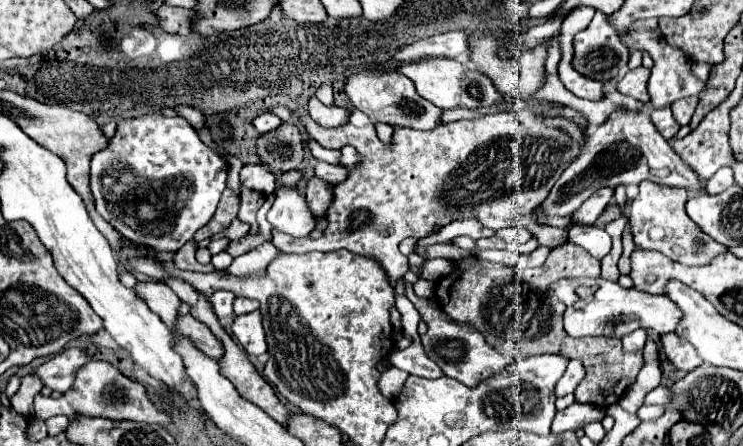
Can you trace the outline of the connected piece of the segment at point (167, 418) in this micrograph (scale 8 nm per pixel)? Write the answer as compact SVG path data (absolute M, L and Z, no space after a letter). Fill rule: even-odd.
M89 361L85 367L81 367L81 373L77 373L75 387L63 393L55 401L37 401L34 404L35 415L39 419L49 419L51 415L65 415L69 419L73 417L103 417L111 421L143 421L143 423L157 423L161 427L171 425L171 415L163 409L159 409L147 395L147 389L125 377L117 367L113 367L107 361Z

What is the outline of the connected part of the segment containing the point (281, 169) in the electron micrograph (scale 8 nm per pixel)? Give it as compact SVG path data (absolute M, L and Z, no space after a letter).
M283 123L277 131L257 137L257 157L275 173L285 173L301 165L303 139L293 123Z

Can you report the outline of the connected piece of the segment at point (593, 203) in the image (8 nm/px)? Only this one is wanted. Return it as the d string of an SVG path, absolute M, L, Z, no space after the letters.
M601 187L599 191L595 191L577 213L573 213L573 223L579 225L593 225L595 219L603 213L603 209L609 205L613 197L613 189L611 187Z

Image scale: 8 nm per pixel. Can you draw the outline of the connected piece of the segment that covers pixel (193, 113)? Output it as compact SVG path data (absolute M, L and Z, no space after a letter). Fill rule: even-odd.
M175 107L175 111L177 111L179 115L183 115L187 121L191 121L193 127L205 125L205 117L203 117L197 109L191 109L191 107Z

